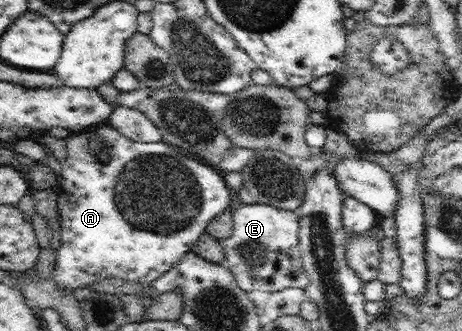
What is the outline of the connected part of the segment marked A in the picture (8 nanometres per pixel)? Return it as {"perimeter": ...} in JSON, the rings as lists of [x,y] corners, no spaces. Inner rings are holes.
{"perimeter":[[[103,123],[86,133],[70,132],[66,146],[68,152],[60,161],[57,186],[61,245],[57,249],[57,267],[52,278],[61,290],[93,287],[99,280],[109,277],[150,285],[177,264],[185,253],[194,250],[195,243],[214,217],[236,204],[234,191],[225,182],[224,174],[163,140],[155,143],[133,141],[110,124]],[[99,145],[106,145],[108,161],[102,162],[95,155]]]}

